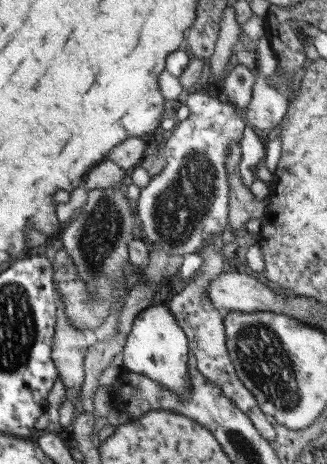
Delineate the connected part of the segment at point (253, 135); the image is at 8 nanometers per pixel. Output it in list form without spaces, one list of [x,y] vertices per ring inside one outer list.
[[[246,124],[241,137],[241,162],[239,168],[241,179],[245,187],[252,186],[255,176],[251,173],[251,168],[260,166],[266,156],[266,144],[263,134],[259,133],[253,126]]]

